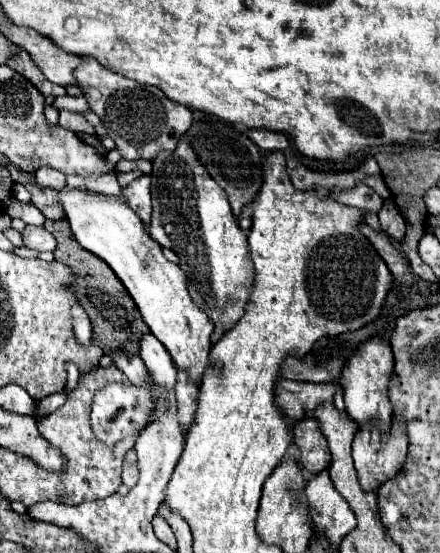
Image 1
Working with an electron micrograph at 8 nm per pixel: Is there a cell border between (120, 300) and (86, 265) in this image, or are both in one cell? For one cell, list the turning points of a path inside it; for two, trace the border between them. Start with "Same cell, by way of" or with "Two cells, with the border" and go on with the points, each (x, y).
Same cell, by way of (102, 280)

